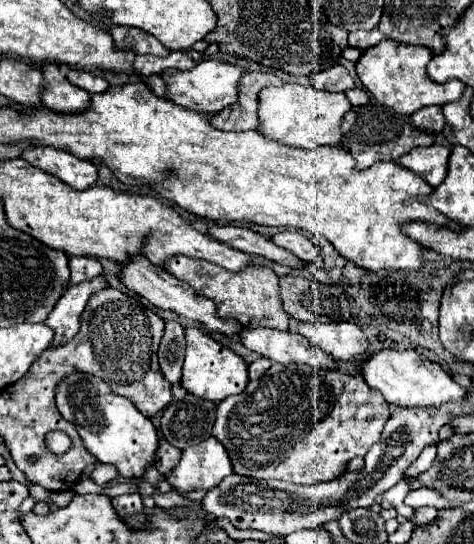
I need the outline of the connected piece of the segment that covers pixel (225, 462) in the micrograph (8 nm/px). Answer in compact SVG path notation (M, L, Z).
M211 436L201 444L185 448L177 466L165 474L165 480L173 490L189 494L193 490L211 490L229 474L233 474L233 466L227 450Z

